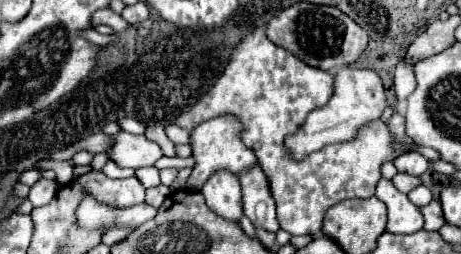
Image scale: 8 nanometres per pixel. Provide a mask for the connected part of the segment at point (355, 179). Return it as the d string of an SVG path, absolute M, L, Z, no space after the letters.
M253 28L237 42L213 88L199 98L191 110L177 116L173 124L193 132L193 126L205 120L225 114L235 116L241 122L241 140L255 152L257 162L269 180L281 228L291 236L319 236L327 208L347 198L373 196L381 178L381 162L397 156L391 148L391 134L381 120L361 126L353 140L327 144L303 160L295 160L293 154L289 154L291 150L285 146L285 138L305 124L309 112L323 108L329 102L333 88L333 72L307 66L285 48L269 42L261 28Z

